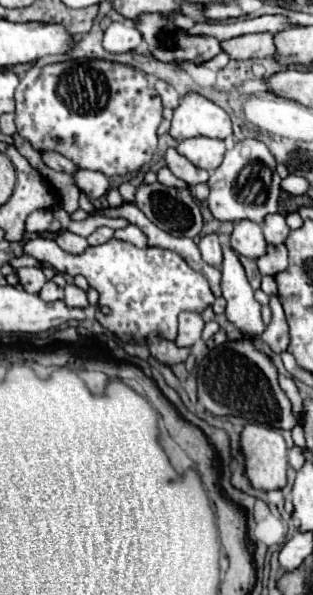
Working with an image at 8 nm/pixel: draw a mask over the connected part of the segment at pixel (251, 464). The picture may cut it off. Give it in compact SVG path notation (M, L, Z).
M248 424L240 434L246 478L252 488L280 490L286 486L288 448L282 434L264 424Z

